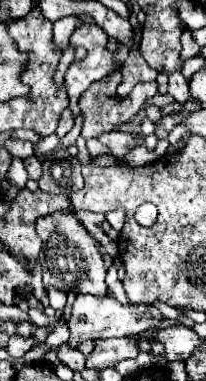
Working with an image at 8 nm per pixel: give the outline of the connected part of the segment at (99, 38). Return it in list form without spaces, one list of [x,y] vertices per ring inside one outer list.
[[[83,25],[79,29],[75,29],[75,33],[71,35],[71,43],[73,47],[83,45],[87,49],[87,55],[79,61],[73,61],[65,73],[65,85],[67,85],[67,95],[69,95],[69,109],[79,115],[79,97],[81,93],[93,83],[99,81],[103,77],[107,77],[109,73],[113,73],[115,69],[119,69],[123,65],[123,61],[129,55],[127,45],[121,45],[121,49],[117,49],[117,53],[109,53],[109,37],[105,35],[105,31],[99,25],[89,25],[89,29],[83,29]]]

